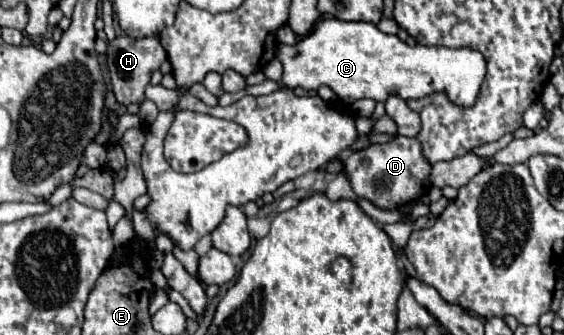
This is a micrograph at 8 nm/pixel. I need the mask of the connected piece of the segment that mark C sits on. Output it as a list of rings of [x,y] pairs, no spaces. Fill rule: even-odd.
[[[332,17],[320,19],[312,31],[296,41],[296,45],[278,45],[276,51],[278,61],[284,67],[282,83],[288,89],[318,89],[320,85],[328,85],[342,101],[354,103],[358,99],[374,99],[386,101],[390,95],[398,95],[402,99],[420,99],[436,91],[446,91],[450,101],[456,105],[472,105],[476,101],[478,89],[486,75],[486,61],[474,49],[448,49],[448,47],[424,47],[424,45],[406,45],[396,35],[382,33],[374,23],[348,23]]]

